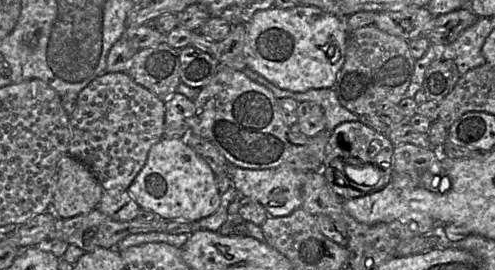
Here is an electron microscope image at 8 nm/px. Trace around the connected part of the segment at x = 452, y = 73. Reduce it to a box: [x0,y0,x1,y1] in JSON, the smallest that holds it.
[422,58,460,104]

